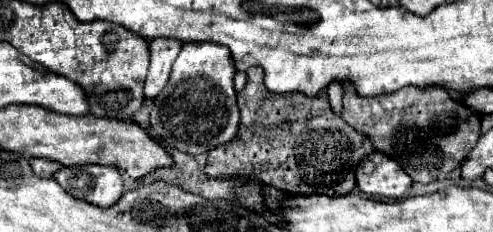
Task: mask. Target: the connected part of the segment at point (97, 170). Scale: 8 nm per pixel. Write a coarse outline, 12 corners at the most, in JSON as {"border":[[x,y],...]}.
{"border":[[65,166],[53,176],[99,208],[123,194],[115,166]]}

